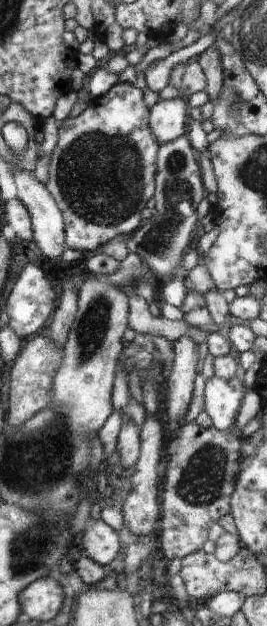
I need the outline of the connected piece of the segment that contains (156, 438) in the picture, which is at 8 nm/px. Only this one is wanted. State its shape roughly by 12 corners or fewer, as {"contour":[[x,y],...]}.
{"contour":[[147,414],[140,457],[124,499],[127,536],[158,523],[162,431]]}

